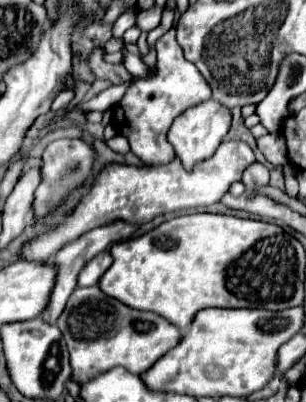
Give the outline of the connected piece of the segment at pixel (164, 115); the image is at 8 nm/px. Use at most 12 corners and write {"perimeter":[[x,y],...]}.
{"perimeter":[[171,27],[157,75],[113,105],[111,125],[145,165],[175,157],[167,131],[211,87]]}

